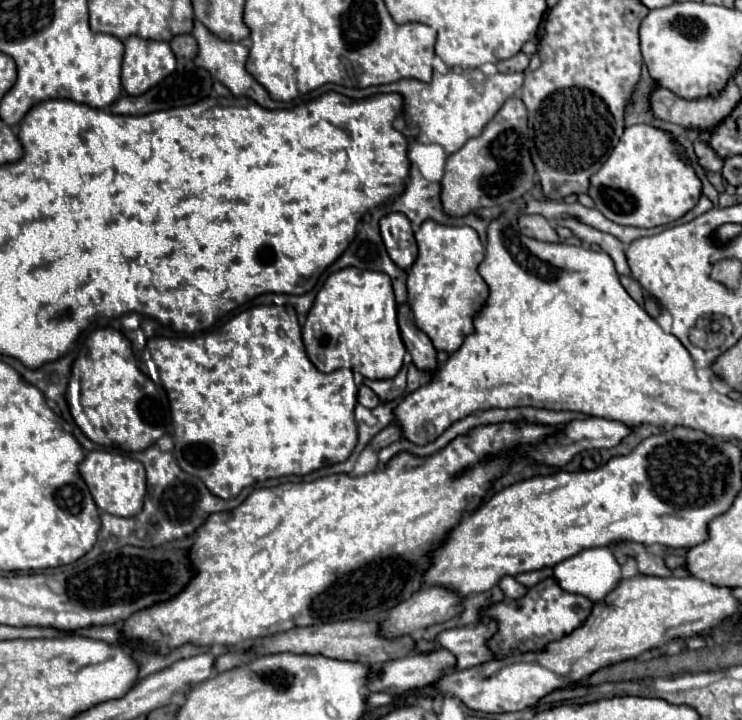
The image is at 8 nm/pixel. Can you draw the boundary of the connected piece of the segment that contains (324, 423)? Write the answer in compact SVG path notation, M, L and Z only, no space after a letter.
M253 306L239 314L235 314L231 320L227 320L223 326L189 338L151 338L147 340L143 355L143 371L155 384L162 386L169 396L171 416L173 416L173 442L175 450L173 456L177 458L177 464L191 476L199 476L211 492L219 498L235 498L239 492L255 482L263 482L267 478L279 478L289 474L309 474L313 470L319 470L323 466L343 462L347 460L357 444L357 423L353 418L353 408L357 404L357 385L354 375L349 368L339 368L331 374L319 372L311 360L305 354L305 346L301 340L301 328L297 322L297 314L291 306Z

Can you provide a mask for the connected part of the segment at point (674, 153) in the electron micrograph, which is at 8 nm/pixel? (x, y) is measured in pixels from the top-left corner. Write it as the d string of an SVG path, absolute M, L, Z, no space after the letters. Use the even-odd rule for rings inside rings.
M649 124L629 126L589 182L589 196L605 218L637 228L671 224L687 214L701 196L701 182L685 160L683 150L673 142L671 134Z

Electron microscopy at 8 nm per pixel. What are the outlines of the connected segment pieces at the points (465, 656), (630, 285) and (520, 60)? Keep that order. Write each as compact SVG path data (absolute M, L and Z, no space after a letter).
M477 622L475 626L453 628L439 634L437 642L459 656L459 668L471 668L493 658L489 640L497 634L497 622Z
M621 276L621 284L623 284L623 288L627 290L627 294L629 294L637 304L643 306L643 302L645 302L645 294L643 294L643 290L639 288L639 284L637 284L631 276Z
M523 52L515 54L513 58L497 62L497 70L499 72L523 72L527 66L529 66L529 56L525 56Z

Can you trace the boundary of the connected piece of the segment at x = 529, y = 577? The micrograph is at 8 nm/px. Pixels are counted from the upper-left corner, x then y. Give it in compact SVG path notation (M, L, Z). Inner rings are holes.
M543 568L543 570L539 570L539 572L523 572L523 574L519 574L519 576L515 576L515 580L519 582L519 584L523 584L523 586L535 586L535 584L539 584L539 582L543 582L545 578L551 578L551 568Z

